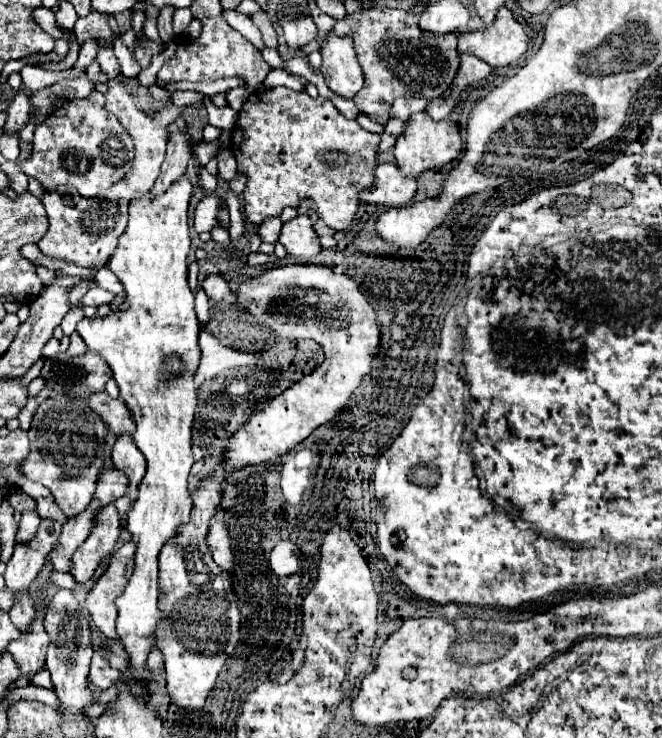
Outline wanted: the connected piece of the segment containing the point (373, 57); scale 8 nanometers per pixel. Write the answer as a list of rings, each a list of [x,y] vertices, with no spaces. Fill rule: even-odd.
[[[368,7],[336,21],[334,29],[348,29],[358,61],[364,69],[366,81],[356,93],[354,103],[380,125],[388,121],[390,107],[398,97],[422,97],[428,101],[444,97],[460,69],[460,53],[456,49],[458,31],[438,37],[424,33],[418,27],[418,13],[394,7]],[[378,29],[384,31],[384,39],[378,35]]]

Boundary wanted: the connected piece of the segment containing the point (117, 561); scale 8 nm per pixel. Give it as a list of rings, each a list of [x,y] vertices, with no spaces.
[[[132,541],[120,547],[112,555],[106,573],[96,581],[94,589],[88,593],[88,599],[86,599],[86,607],[96,629],[108,639],[118,639],[118,633],[116,633],[118,611],[114,601],[124,591],[128,579],[132,577],[134,551],[136,551],[136,545]]]

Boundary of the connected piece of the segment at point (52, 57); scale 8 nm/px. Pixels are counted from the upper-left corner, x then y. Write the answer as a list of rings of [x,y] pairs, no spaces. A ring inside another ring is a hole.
[[[55,39],[55,48],[49,53],[49,55],[41,55],[41,57],[37,57],[37,54],[35,54],[22,59],[30,59],[30,63],[34,64],[37,62],[60,61],[66,57],[68,50],[69,46],[65,41],[61,39]]]

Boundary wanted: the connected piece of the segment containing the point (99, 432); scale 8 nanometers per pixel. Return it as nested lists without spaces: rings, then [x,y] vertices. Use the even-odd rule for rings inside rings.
[[[52,395],[36,409],[28,437],[30,453],[20,461],[18,471],[30,481],[40,481],[46,485],[66,517],[84,511],[84,507],[88,507],[94,499],[96,481],[106,461],[104,445],[108,429],[104,421],[88,407],[86,399]]]

